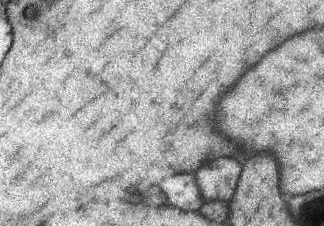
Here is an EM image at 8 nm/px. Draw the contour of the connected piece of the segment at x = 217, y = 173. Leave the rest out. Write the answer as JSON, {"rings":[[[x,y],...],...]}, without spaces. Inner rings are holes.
{"rings":[[[217,158],[195,172],[195,184],[205,200],[229,200],[236,189],[241,166],[233,158]]]}

